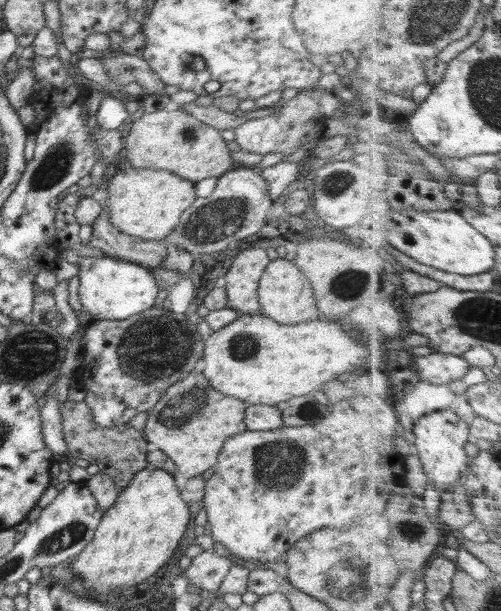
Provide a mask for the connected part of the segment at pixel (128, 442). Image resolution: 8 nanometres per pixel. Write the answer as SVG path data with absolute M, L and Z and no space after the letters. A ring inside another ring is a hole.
M68 400L59 407L59 411L62 416L64 441L68 445L68 460L86 459L88 463L98 465L100 472L111 477L118 489L124 489L140 470L150 467L146 459L150 453L147 449L148 441L144 438L143 431L136 431L128 423L100 428L94 422L92 410L83 402Z

